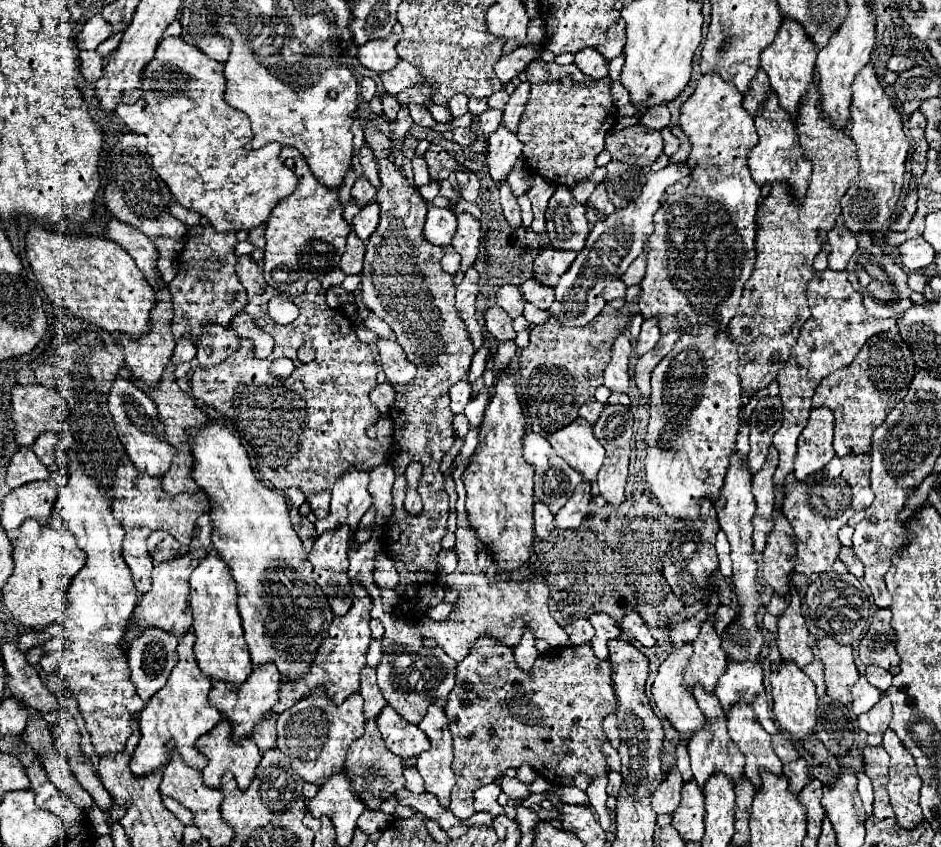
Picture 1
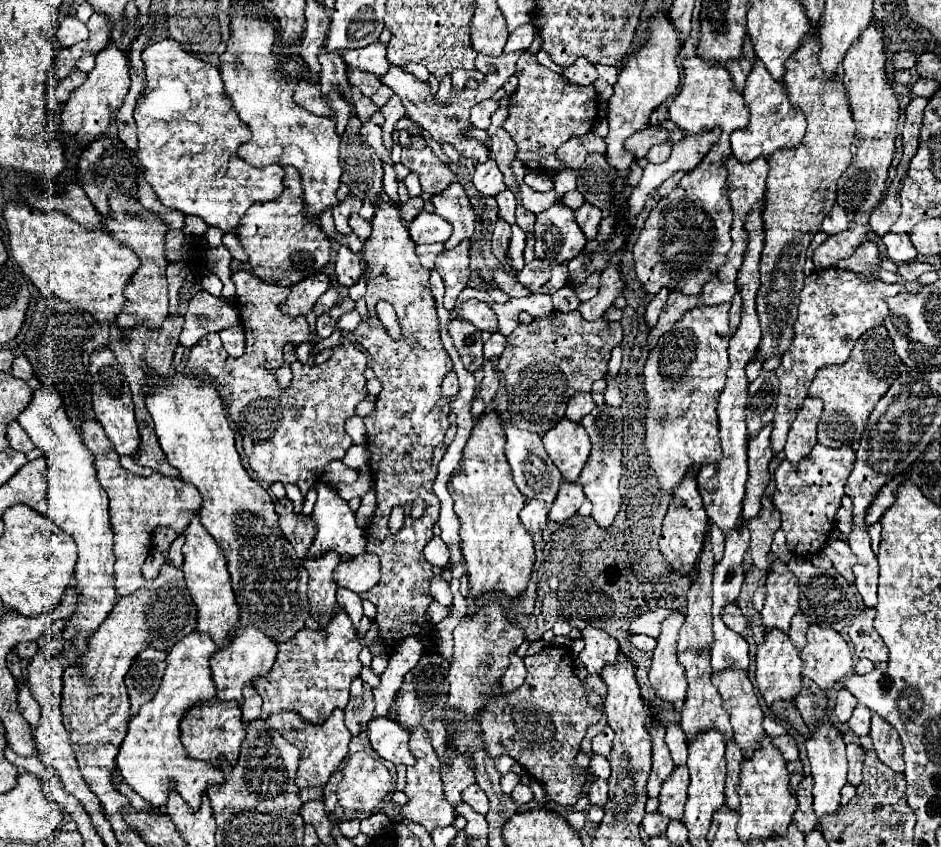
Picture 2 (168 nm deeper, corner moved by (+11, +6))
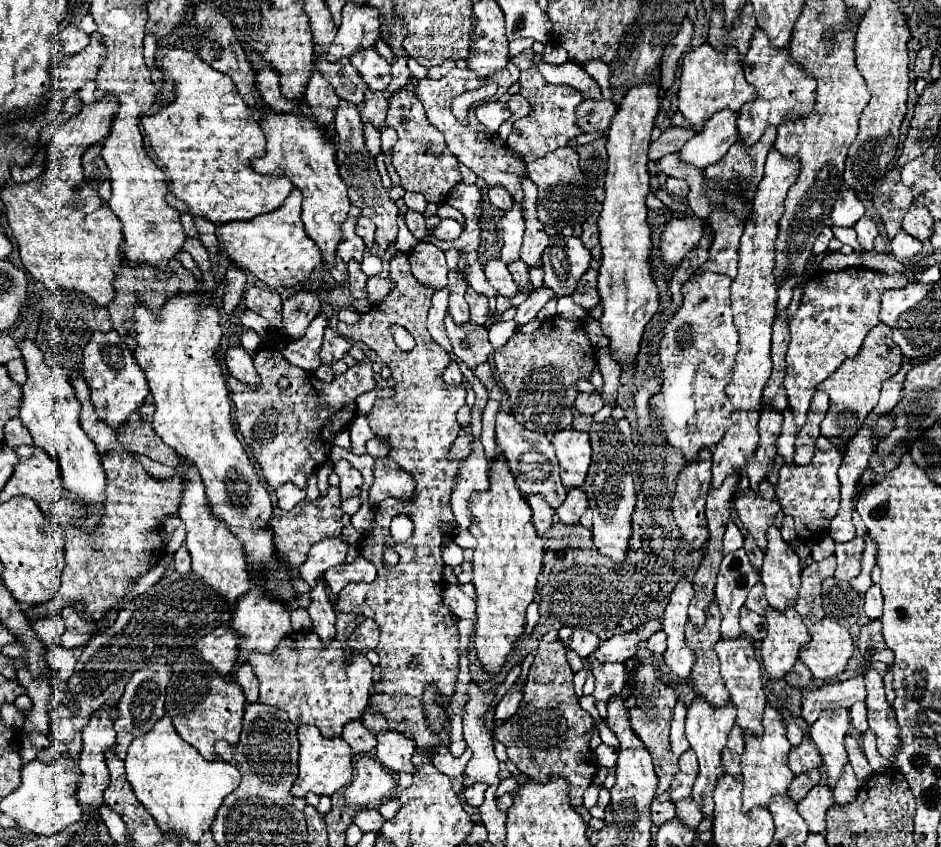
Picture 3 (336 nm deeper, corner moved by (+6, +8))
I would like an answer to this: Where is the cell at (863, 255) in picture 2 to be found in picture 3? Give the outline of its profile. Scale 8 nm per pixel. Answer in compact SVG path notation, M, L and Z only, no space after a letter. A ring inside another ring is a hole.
M863 216L863 218L855 224L855 230L857 230L857 242L859 242L865 250L871 250L871 248L873 248L873 240L875 240L875 236L879 234L873 218L871 218L871 216Z

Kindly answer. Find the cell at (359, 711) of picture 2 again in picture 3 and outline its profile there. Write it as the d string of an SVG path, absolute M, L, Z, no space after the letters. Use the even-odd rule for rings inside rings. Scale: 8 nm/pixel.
M363 720L359 722L351 722L343 728L343 738L347 740L347 744L351 746L353 754L369 754L375 750L377 740L375 736L363 726Z

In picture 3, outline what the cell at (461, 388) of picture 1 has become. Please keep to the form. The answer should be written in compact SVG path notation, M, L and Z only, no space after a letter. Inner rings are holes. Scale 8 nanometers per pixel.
M455 360L449 362L449 366L445 368L443 380L445 380L447 384L463 384L463 376L461 376L461 370L459 370L459 366L457 366Z

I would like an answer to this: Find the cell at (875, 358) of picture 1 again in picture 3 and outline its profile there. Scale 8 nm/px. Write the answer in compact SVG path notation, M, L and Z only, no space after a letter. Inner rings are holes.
M877 324L867 334L859 356L843 362L839 370L835 370L835 374L831 374L827 380L823 380L817 386L817 390L827 392L831 400L831 408L825 420L821 422L821 434L829 440L831 438L847 440L849 434L855 434L863 426L867 414L877 406L881 384L893 374L897 374L901 362L903 362L903 352L899 350L899 346L895 346L891 338L891 328L887 328L887 324Z

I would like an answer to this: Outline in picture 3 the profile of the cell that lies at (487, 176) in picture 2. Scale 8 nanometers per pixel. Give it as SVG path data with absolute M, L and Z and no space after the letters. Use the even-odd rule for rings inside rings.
M497 186L495 190L491 190L491 188L489 188L487 196L489 196L491 204L493 204L493 206L497 206L499 210L503 210L503 212L511 210L511 204L513 204L513 202L511 202L511 196L507 194L507 190L503 190L503 186Z

